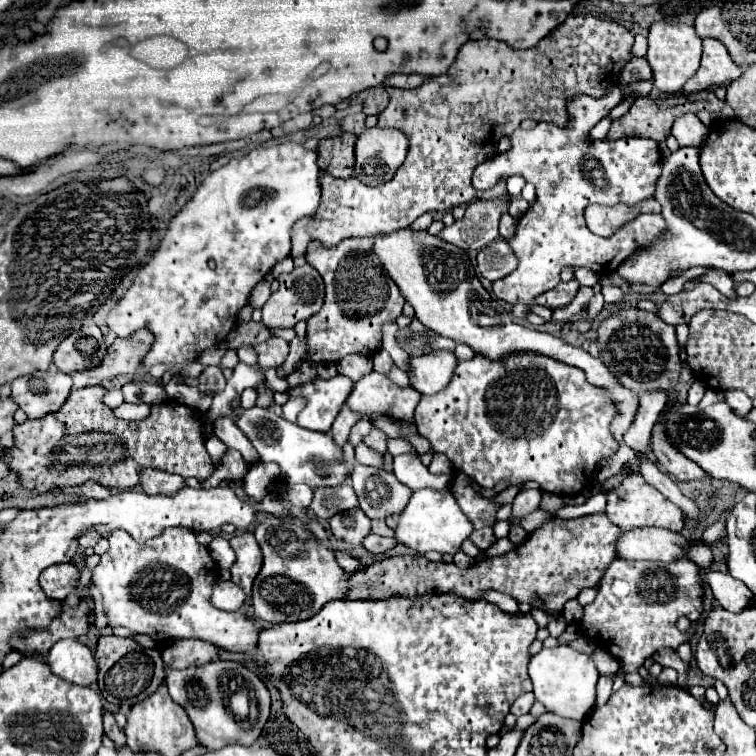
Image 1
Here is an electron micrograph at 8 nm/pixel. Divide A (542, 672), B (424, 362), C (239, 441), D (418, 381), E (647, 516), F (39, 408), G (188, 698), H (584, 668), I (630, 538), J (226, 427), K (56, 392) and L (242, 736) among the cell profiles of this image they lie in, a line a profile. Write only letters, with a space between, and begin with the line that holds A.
A H
B D
C J
E
F K
G L
I

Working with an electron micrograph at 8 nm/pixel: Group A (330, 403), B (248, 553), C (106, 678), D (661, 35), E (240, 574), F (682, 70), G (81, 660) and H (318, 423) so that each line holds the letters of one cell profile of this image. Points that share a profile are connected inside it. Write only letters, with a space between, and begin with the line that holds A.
A H
B E
C
D F
G

